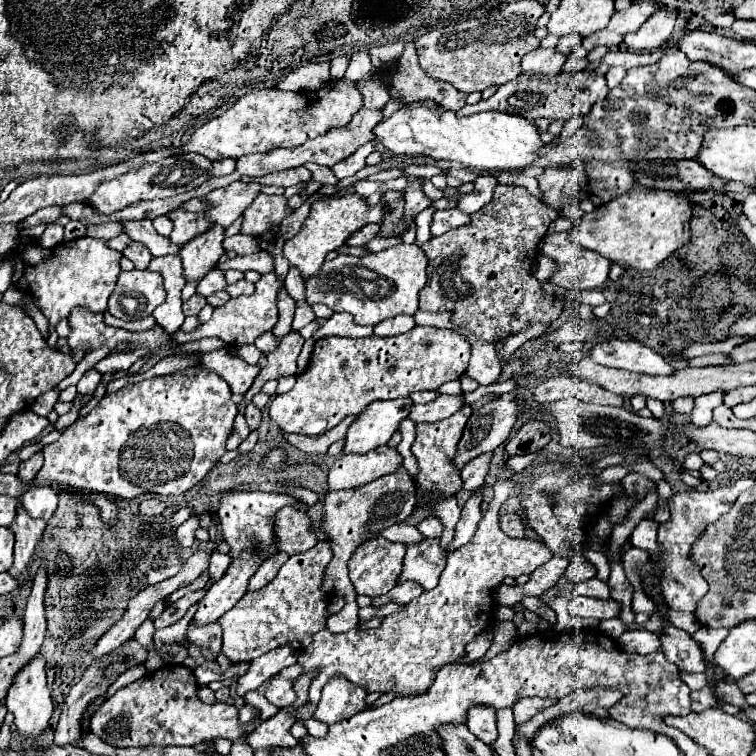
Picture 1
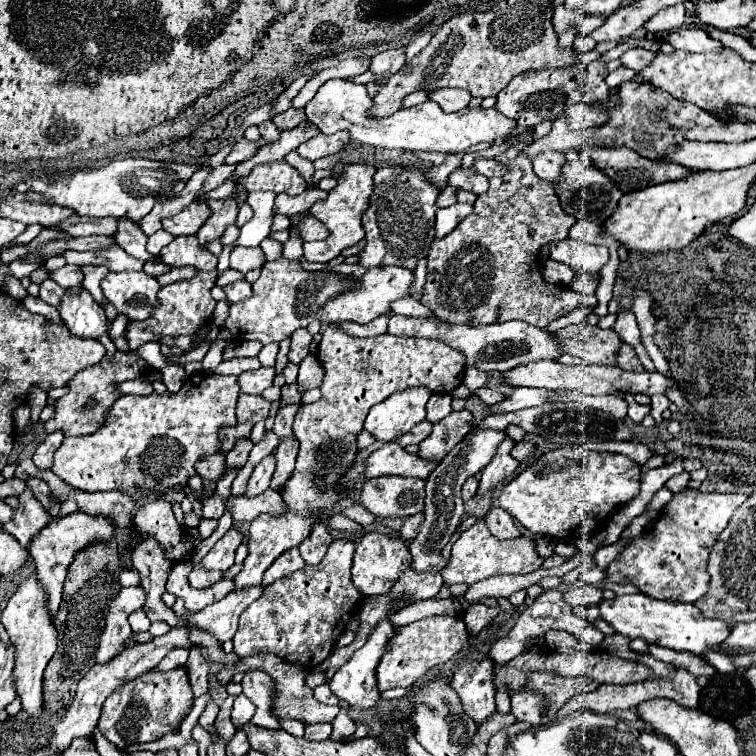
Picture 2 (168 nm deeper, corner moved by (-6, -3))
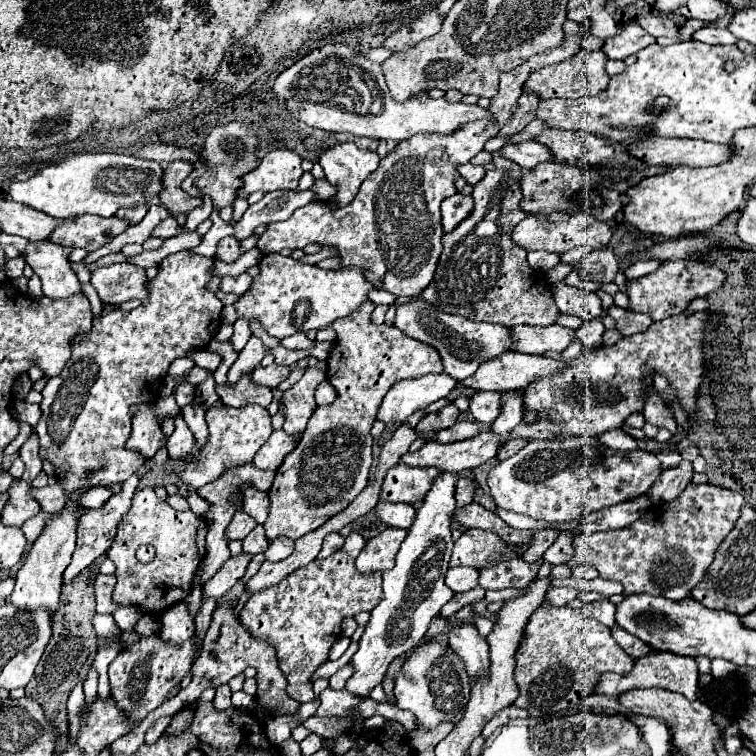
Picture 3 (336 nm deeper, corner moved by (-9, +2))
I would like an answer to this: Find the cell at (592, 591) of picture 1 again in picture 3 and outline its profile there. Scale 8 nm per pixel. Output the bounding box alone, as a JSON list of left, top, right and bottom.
[545,587,579,607]

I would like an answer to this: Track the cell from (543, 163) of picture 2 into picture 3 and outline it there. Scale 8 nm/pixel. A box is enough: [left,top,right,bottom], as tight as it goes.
[503,141,553,169]

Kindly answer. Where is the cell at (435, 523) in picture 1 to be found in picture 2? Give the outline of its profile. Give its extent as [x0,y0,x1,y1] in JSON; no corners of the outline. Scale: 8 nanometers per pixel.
[400,514,422,542]

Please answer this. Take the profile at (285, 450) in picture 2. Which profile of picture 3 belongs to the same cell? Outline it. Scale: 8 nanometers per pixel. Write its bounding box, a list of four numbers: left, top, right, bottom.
[283,367,327,435]

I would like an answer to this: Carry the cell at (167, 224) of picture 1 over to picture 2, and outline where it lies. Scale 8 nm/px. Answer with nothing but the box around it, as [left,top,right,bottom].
[146,230,174,258]

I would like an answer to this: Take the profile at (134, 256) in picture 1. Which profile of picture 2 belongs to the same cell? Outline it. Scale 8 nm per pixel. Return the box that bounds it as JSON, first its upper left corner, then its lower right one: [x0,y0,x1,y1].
[114,218,152,260]

